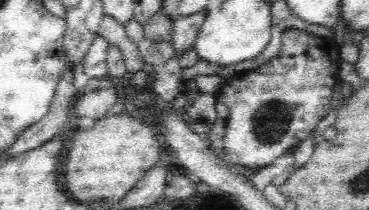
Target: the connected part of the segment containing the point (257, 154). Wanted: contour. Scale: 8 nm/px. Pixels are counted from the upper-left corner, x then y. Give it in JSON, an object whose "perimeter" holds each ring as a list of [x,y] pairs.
{"perimeter":[[[288,28],[281,34],[281,47],[276,55],[255,70],[230,74],[223,79],[223,86],[216,91],[216,101],[229,109],[224,147],[228,157],[244,168],[260,169],[273,163],[284,154],[292,154],[310,135],[316,124],[330,110],[330,95],[339,78],[340,45],[335,39]]]}

